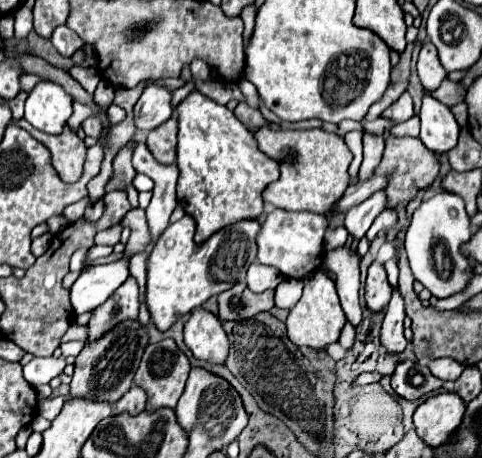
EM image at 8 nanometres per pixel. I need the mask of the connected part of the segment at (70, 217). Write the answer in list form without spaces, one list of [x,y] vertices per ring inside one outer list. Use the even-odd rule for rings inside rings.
[[[87,197],[81,199],[81,201],[77,201],[77,203],[73,203],[73,205],[69,205],[69,207],[65,209],[65,219],[67,219],[67,221],[77,221],[77,219],[81,219],[87,205],[89,205],[89,199],[87,199]]]

